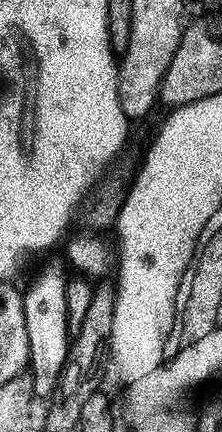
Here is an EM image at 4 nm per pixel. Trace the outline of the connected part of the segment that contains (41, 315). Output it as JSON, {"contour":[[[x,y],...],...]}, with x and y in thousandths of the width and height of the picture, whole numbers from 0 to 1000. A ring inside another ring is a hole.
{"contour":[[[266,593],[230,597],[99,671],[99,734],[131,794],[126,856],[162,921],[212,924],[248,907],[252,882],[302,829],[311,787],[311,750],[297,715],[302,618]]]}

